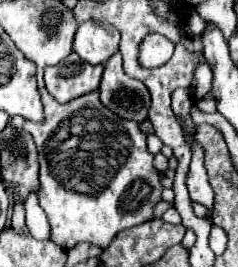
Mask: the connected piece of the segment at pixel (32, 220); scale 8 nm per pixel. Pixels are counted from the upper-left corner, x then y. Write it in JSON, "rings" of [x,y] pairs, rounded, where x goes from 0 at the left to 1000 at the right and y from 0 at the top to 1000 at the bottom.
{"rings":[[[126,723],[101,760],[109,843],[126,876],[155,899],[181,903],[210,888],[210,843],[185,790],[160,768],[147,723]]]}

